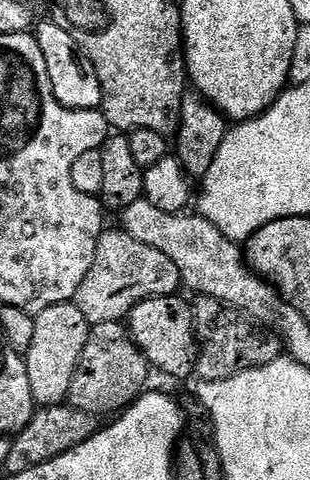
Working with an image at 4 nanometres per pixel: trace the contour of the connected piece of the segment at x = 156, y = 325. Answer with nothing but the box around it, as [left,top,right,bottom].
[127,294,197,379]

